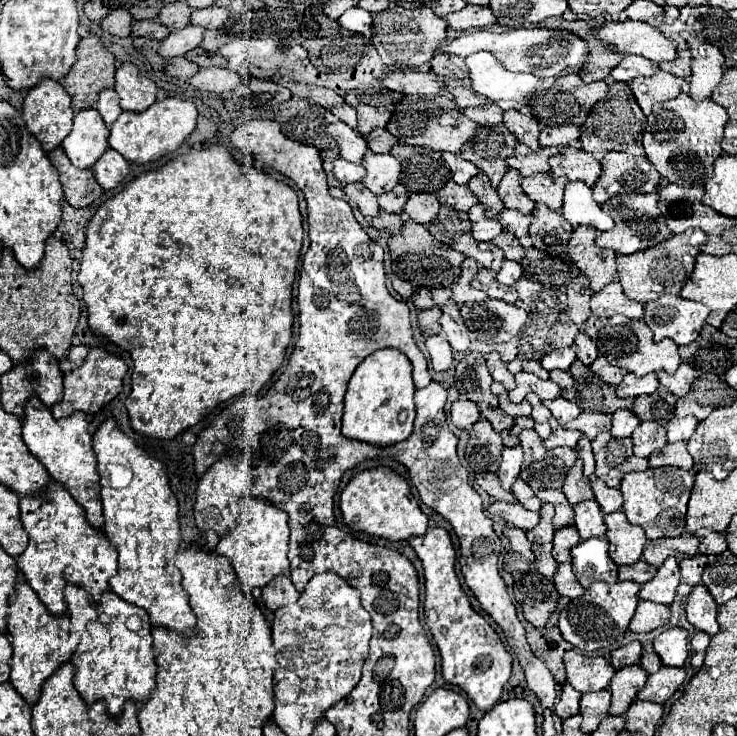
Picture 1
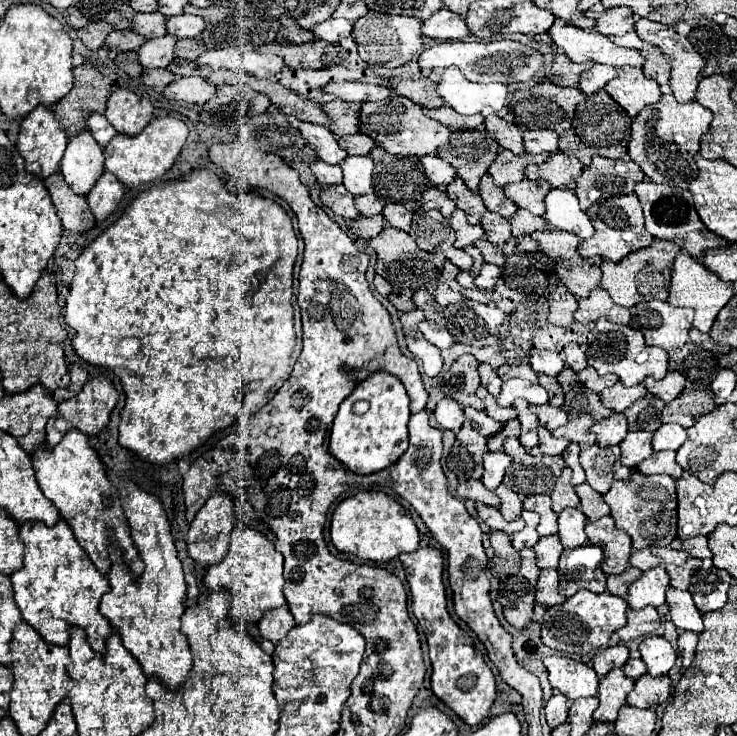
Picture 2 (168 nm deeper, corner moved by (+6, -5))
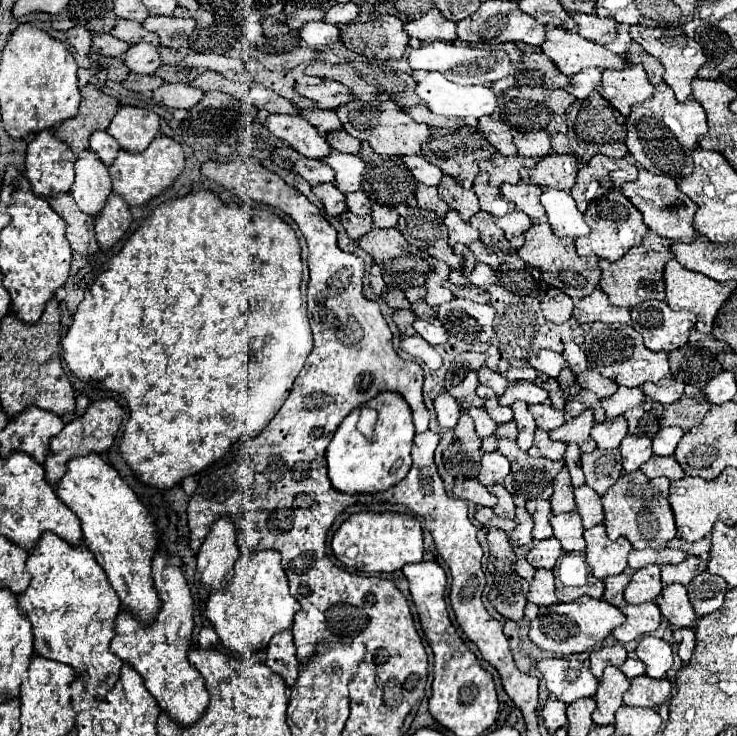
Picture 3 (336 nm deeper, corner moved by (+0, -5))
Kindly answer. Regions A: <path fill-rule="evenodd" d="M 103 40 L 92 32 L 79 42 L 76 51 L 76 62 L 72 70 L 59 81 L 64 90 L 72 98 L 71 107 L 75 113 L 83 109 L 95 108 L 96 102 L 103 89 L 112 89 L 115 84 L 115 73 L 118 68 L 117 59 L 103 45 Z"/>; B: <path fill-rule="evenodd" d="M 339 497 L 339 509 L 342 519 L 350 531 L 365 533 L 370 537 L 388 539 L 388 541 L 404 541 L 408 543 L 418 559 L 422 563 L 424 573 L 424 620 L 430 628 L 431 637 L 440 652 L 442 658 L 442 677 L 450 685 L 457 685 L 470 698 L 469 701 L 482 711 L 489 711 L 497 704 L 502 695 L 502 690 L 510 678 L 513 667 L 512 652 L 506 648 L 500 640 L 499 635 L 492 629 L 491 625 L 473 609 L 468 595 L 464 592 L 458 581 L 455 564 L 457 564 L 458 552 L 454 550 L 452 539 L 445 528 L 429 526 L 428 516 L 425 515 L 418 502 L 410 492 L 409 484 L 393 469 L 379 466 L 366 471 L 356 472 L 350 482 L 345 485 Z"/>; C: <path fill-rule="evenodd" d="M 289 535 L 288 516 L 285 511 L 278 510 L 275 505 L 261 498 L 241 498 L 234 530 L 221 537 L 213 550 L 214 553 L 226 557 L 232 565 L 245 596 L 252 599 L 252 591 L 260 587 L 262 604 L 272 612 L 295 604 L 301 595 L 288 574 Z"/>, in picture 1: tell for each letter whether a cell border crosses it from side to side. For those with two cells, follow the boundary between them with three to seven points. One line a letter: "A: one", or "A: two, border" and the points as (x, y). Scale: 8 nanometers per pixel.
A: one
B: two, border (429, 526), (423, 535), (409, 536), (406, 539)
C: two, border (287, 573), (276, 577), (261, 589)

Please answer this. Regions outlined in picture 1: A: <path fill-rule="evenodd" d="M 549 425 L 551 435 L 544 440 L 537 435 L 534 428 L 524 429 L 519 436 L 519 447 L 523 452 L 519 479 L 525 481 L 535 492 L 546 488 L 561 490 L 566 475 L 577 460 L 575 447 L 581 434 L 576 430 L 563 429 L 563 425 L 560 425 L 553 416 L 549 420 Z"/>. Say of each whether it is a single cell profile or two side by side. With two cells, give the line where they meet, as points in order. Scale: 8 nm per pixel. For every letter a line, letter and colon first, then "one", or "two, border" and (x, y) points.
A: two, border (543, 440), (542, 444), (546, 448), (561, 445), (574, 448)

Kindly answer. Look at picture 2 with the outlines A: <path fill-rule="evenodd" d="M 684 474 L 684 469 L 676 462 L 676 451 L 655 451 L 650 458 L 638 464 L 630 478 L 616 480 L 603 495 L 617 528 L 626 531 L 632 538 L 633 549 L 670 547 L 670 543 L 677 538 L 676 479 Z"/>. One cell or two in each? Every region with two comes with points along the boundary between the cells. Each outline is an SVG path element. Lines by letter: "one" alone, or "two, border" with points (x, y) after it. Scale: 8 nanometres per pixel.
A: two, border (636, 469), (643, 474), (666, 473), (675, 479)

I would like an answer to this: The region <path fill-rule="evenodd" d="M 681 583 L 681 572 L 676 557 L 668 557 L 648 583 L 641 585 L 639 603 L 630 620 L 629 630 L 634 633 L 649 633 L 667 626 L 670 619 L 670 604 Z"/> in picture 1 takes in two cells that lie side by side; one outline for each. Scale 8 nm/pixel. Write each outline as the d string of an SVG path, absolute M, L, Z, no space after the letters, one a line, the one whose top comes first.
M668 557L661 567L657 567L653 579L641 585L638 598L639 600L670 606L675 599L676 590L680 583L679 562L676 560L676 557Z
M639 600L636 611L630 620L629 630L645 634L667 626L670 614L669 605Z

